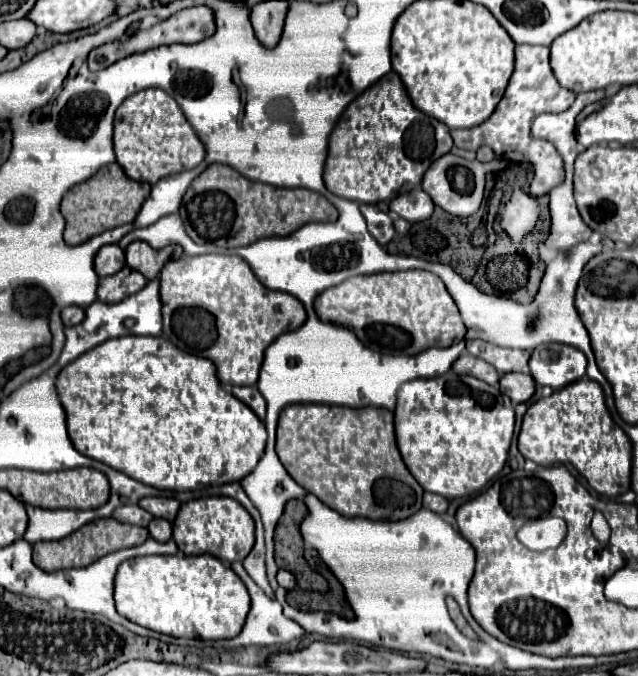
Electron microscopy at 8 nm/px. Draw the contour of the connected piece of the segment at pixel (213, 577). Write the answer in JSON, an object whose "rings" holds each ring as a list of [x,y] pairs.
{"rings":[[[212,555],[134,557],[118,567],[114,601],[120,615],[142,627],[174,637],[232,639],[248,613],[248,591],[240,577]]]}

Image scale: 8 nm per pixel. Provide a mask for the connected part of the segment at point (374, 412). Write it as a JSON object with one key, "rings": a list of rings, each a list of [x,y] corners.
{"rings":[[[288,405],[278,419],[276,453],[296,483],[346,517],[400,521],[422,509],[424,491],[400,457],[388,409]]]}

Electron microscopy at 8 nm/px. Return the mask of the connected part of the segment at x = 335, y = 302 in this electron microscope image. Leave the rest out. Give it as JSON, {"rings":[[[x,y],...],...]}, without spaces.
{"rings":[[[418,269],[350,277],[320,293],[314,309],[318,319],[348,327],[368,349],[386,355],[418,355],[430,347],[450,347],[466,335],[458,307],[440,277]]]}

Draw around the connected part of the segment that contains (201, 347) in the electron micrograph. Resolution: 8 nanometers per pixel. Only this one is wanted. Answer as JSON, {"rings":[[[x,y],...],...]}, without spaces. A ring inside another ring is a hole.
{"rings":[[[184,255],[176,261],[168,261],[160,273],[160,299],[164,337],[186,353],[210,359],[216,365],[220,383],[230,385],[256,385],[266,347],[278,335],[294,331],[306,321],[306,311],[296,297],[264,287],[248,263],[236,255]]]}

